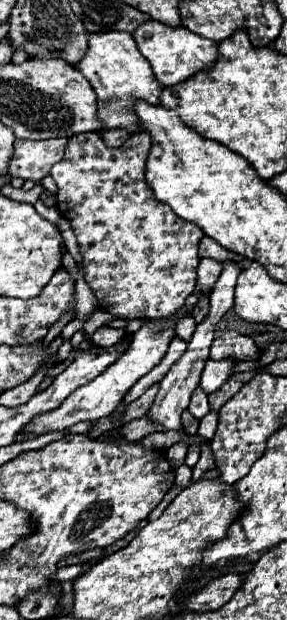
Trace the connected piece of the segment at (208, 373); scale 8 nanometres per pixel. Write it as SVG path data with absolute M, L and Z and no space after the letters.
M209 359L205 363L205 369L201 373L201 381L199 381L199 387L209 395L209 393L215 393L231 375L233 375L233 369L235 365L241 363L239 359L221 359L221 361L213 361Z

